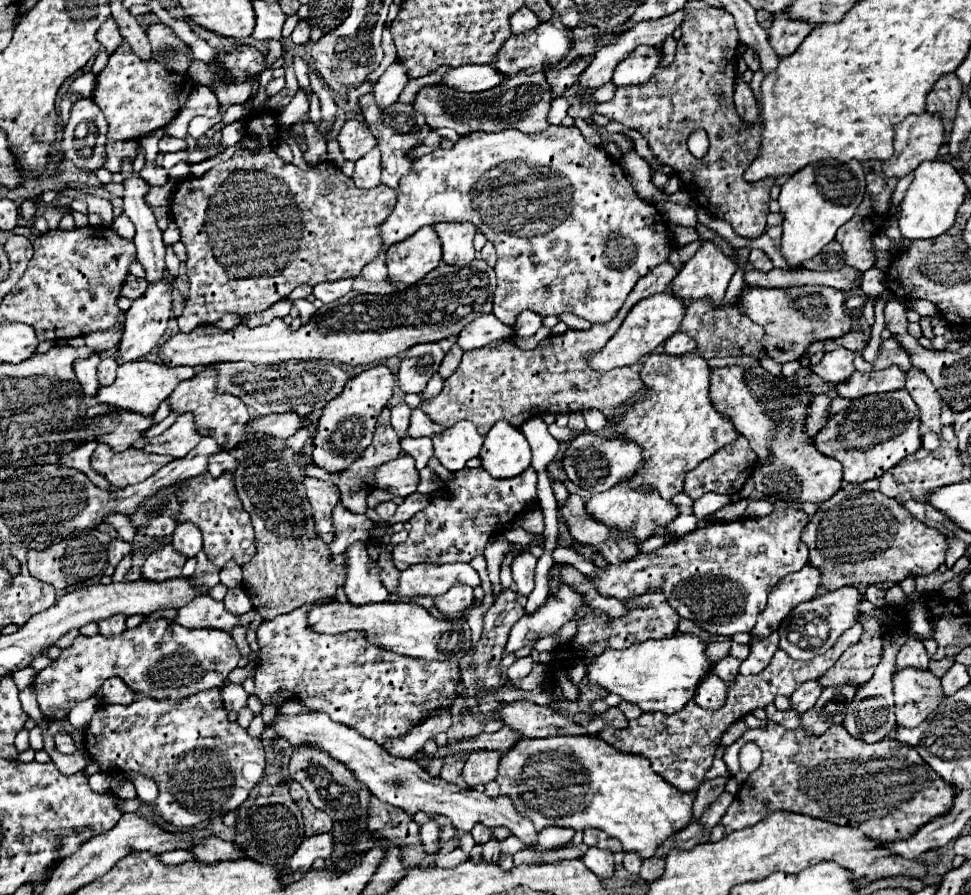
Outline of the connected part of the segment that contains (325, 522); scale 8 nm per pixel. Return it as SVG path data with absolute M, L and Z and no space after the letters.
M304 478L302 480L304 488L306 488L306 496L308 496L308 502L312 504L312 512L314 512L314 520L316 520L316 530L324 530L322 534L318 534L326 544L330 542L330 534L334 534L332 530L332 508L338 504L340 500L340 492L336 486L330 486L322 480L316 480L316 478Z

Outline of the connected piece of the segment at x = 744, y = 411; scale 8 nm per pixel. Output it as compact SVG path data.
M762 366L756 368L720 368L710 376L712 404L732 416L732 422L740 434L744 434L762 462L762 470L754 476L756 490L762 496L804 504L824 502L834 496L842 486L842 464L818 452L812 438L806 434L808 406L814 398L810 388L804 392L792 392L792 380L774 376Z

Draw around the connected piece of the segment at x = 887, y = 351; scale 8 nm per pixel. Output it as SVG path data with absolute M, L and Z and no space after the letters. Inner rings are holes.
M890 336L888 340L884 340L884 344L880 348L880 354L874 360L876 370L884 370L884 368L890 368L890 366L898 366L904 372L908 372L912 368L910 356L902 348L902 344L896 340L896 336Z

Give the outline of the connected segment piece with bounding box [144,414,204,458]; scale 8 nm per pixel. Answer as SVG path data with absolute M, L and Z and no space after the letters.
M180 414L176 422L160 436L150 438L144 446L146 452L154 454L170 454L172 458L186 456L204 436L200 436L194 428L194 416L192 414Z

